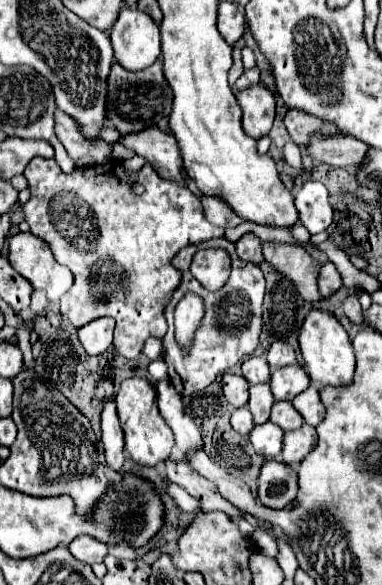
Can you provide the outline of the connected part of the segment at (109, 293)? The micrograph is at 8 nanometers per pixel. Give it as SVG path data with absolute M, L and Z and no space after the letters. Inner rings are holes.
M34 157L24 171L30 187L30 199L24 205L24 219L30 225L30 231L46 239L56 261L66 265L74 273L74 285L60 299L60 313L74 325L82 327L96 317L112 317L116 321L114 329L114 351L126 359L140 357L144 343L150 337L162 339L166 333L164 307L170 301L172 293L180 285L180 273L170 269L172 257L186 245L202 243L208 239L224 236L225 230L210 225L200 213L200 199L176 181L160 177L152 165L144 165L138 173L126 175L118 161L104 165L80 167L72 173L64 173L54 159ZM130 181L144 183L144 193L134 195L130 191ZM86 223L96 223L98 243L94 251L86 251Z

